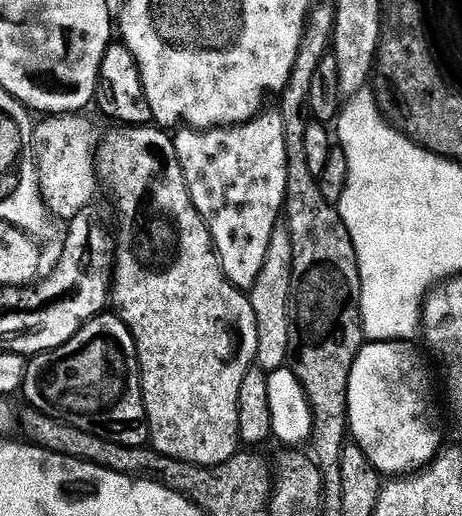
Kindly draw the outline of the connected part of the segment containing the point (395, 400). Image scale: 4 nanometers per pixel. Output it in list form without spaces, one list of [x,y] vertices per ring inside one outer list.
[[[372,341],[363,344],[348,383],[348,429],[379,473],[409,475],[438,456],[444,442],[434,422],[433,397],[426,361],[414,343]]]

